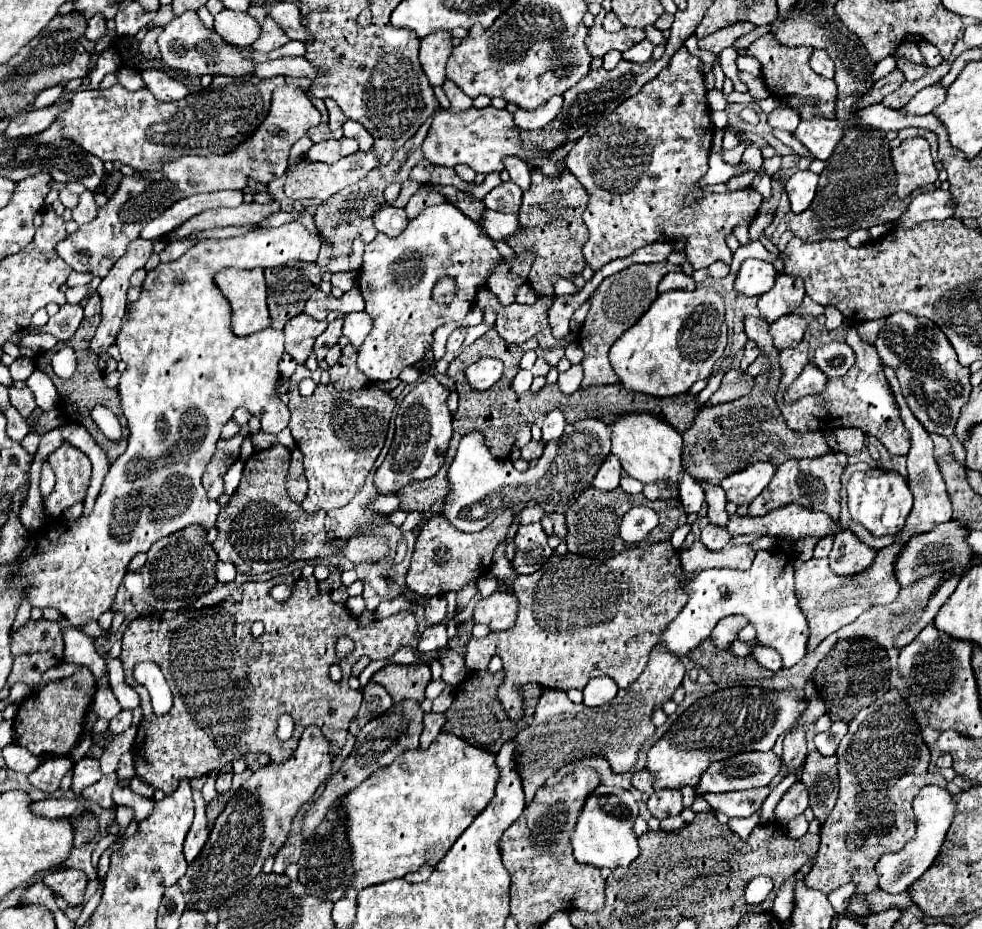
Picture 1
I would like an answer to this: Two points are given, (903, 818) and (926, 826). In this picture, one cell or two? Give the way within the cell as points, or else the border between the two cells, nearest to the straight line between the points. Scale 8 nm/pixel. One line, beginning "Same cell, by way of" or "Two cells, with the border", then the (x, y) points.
Two cells, with the border (878, 889), (878, 878), (875, 868), (879, 858), (886, 853), (898, 852), (916, 834), (913, 800), (925, 786), (937, 785), (945, 787)

